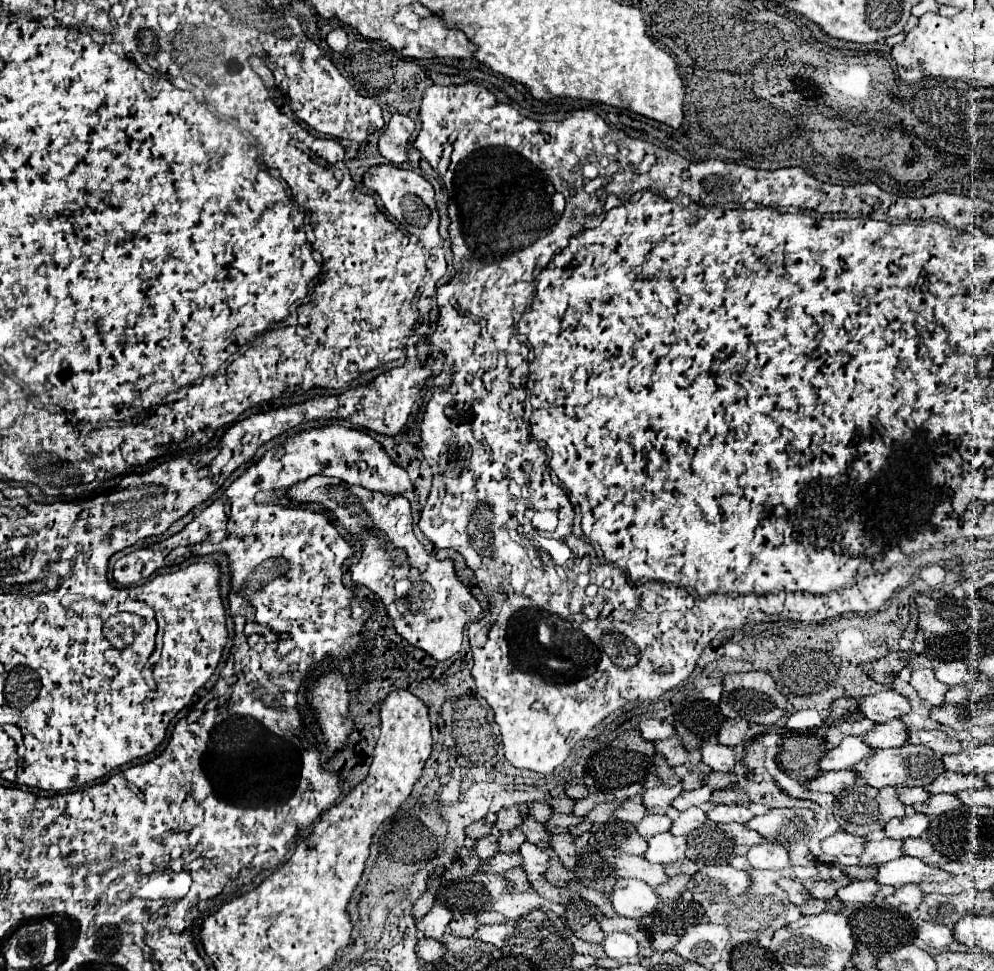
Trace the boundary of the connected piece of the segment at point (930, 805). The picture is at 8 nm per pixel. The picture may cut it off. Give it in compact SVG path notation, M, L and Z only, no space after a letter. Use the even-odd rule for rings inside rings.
M936 794L936 796L930 796L930 800L926 800L924 804L916 804L914 810L924 812L928 816L940 816L944 812L958 810L960 806L962 802L960 798L956 798L956 794Z

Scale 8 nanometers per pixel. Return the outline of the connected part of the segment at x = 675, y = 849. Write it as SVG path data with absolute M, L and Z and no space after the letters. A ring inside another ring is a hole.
M664 832L648 840L648 852L644 854L644 858L656 864L678 862L686 856L686 844L686 836L674 836L670 832Z

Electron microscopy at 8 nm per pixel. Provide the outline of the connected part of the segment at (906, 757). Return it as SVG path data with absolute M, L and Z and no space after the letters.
M906 744L902 748L876 750L874 758L868 758L866 762L858 762L858 766L854 766L854 770L858 770L858 774L862 774L862 778L878 790L882 790L886 786L894 786L894 788L928 786L930 782L934 782L934 778L938 778L942 772L946 772L942 758L938 758L938 754L934 750L930 750L928 746L912 746L912 744Z

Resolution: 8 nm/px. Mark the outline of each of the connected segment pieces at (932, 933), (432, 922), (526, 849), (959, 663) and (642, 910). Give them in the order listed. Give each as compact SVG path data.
M928 922L918 926L918 938L924 940L926 944L934 946L934 948L948 948L954 942L954 934L948 926L928 924Z
M434 904L432 910L422 920L416 920L416 926L424 936L440 940L448 932L450 920L452 920L452 912L442 904Z
M524 842L520 846L520 854L524 858L524 864L522 868L526 870L526 874L530 878L540 878L544 876L544 872L548 870L548 856L544 850L540 850L538 846L530 844L530 842Z
M954 660L954 662L946 662L942 668L934 670L936 678L948 686L956 686L956 684L964 684L964 682L972 682L974 680L974 672L968 670L968 662L966 660Z
M618 878L612 892L612 906L618 916L626 918L642 918L652 914L658 906L658 894L642 880L624 880Z

